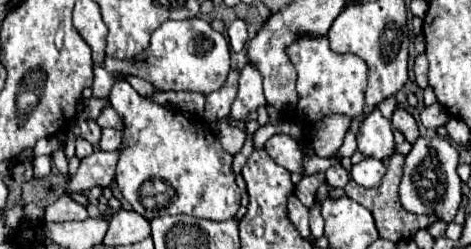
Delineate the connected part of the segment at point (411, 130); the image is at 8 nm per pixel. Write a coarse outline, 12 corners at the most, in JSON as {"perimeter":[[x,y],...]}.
{"perimeter":[[396,105],[392,127],[414,143],[420,137],[418,123],[404,107]]}

